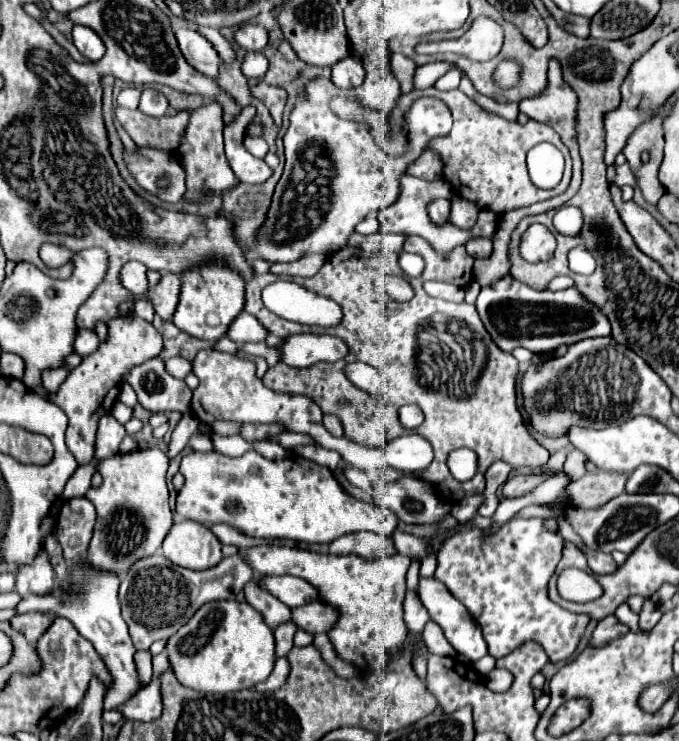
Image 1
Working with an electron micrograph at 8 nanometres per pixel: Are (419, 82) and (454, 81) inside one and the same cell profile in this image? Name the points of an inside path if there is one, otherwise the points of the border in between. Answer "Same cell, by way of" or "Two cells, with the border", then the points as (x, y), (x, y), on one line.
Two cells, with the border (434, 86), (434, 83), (436, 83), (436, 81), (442, 75), (444, 75), (445, 72), (448, 72), (450, 69), (453, 69), (454, 67)

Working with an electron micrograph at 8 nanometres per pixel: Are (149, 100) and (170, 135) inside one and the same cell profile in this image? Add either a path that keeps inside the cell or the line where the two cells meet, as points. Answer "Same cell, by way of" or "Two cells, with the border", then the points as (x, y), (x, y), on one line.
Two cells, with the border (137, 110), (140, 110), (142, 113), (145, 113), (146, 115), (157, 118), (164, 117), (164, 115), (170, 113)

